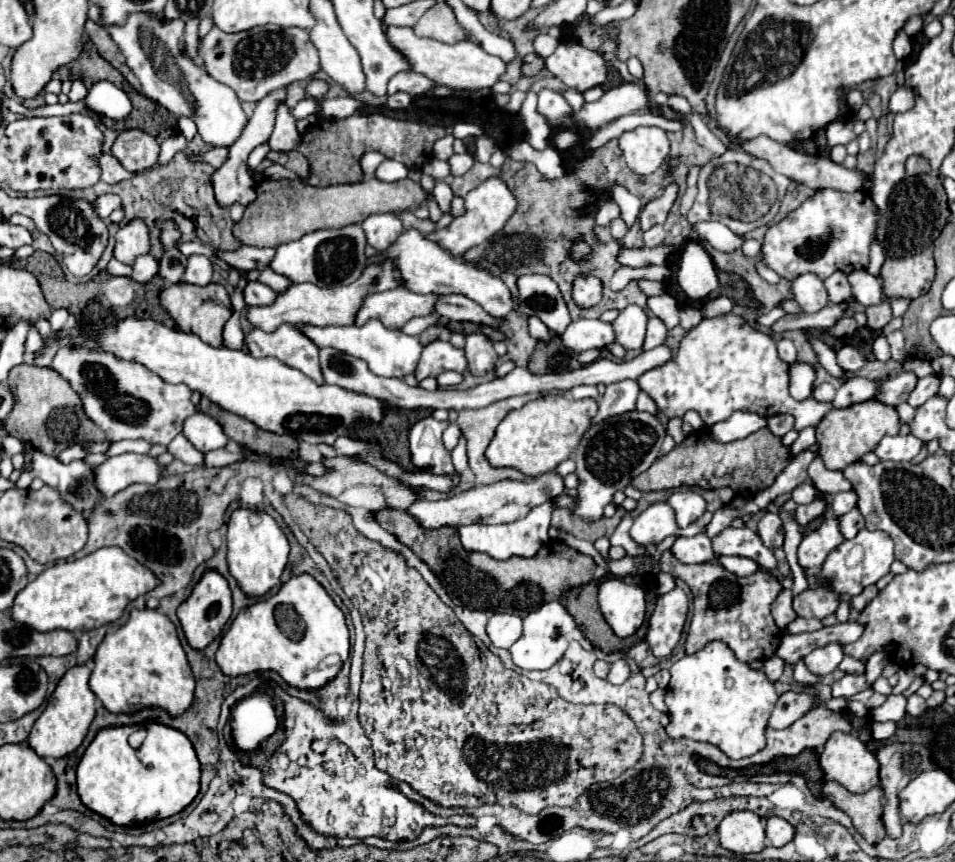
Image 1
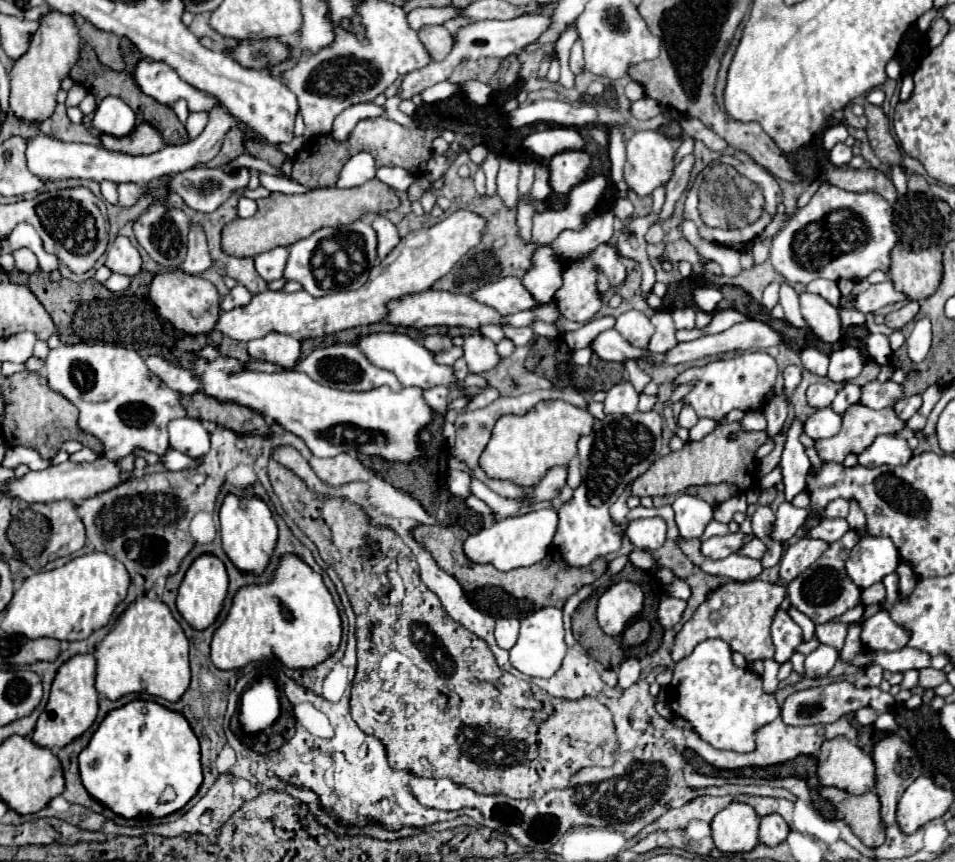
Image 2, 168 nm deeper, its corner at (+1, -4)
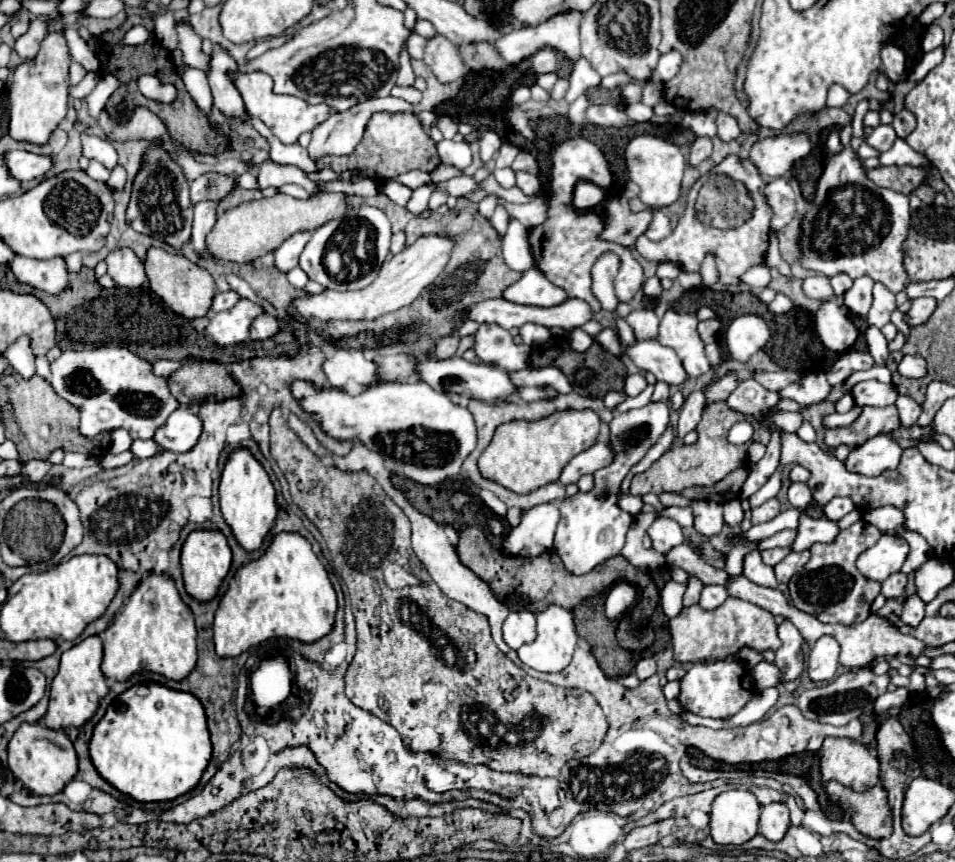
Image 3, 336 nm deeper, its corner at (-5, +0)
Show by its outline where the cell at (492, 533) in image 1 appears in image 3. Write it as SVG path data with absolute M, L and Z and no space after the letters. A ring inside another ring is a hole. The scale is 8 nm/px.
M555 502L525 510L521 514L519 526L515 526L503 540L503 554L515 558L531 558L551 550L559 516L561 512Z

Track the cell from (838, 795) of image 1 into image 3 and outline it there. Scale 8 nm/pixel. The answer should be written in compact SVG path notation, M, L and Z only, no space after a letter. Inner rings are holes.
M827 782L825 790L829 799L843 809L844 815L855 824L855 828L861 834L877 840L891 836L893 832L891 808L887 804L887 792L881 784L861 794L839 782Z

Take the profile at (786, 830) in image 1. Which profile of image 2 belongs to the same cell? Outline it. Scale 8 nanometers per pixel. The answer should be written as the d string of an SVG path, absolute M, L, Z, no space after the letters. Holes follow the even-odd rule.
M769 814L761 818L759 826L759 842L765 846L777 846L781 844L789 834L787 822L779 814Z

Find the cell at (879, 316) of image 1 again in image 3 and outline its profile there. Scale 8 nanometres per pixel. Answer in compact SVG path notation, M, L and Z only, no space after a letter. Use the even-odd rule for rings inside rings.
M917 298L917 300L913 300L911 310L905 314L905 322L909 326L919 326L919 324L927 322L931 312L935 310L935 306L937 306L935 298Z

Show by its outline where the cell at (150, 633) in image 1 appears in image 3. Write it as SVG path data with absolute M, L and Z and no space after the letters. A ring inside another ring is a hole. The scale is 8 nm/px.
M163 574L145 578L99 638L105 650L101 672L115 682L125 682L141 670L151 670L167 680L181 682L191 674L197 662L197 630L193 614L183 604L173 580Z

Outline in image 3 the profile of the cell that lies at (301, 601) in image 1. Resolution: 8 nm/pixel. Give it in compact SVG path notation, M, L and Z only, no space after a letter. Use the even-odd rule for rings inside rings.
M281 532L273 538L265 556L245 564L231 578L229 590L215 612L215 652L221 658L237 658L269 638L291 638L311 644L333 630L335 612L337 596L333 584L311 544L299 534Z

